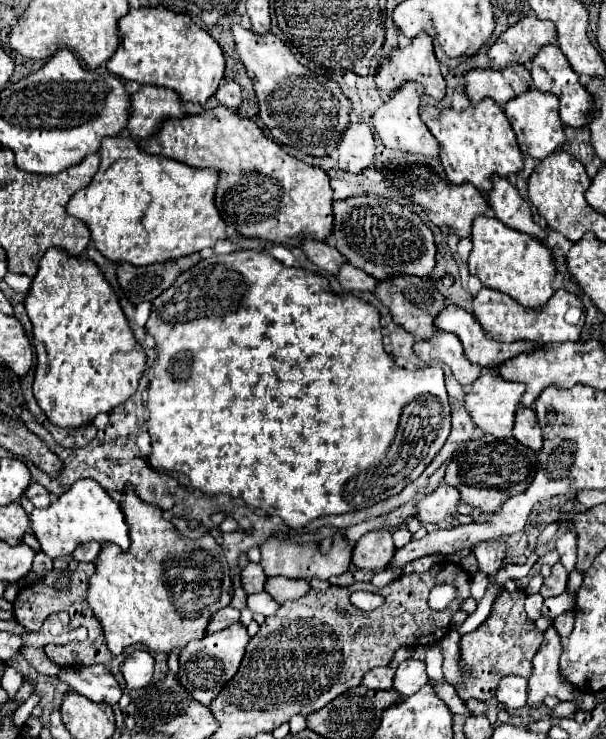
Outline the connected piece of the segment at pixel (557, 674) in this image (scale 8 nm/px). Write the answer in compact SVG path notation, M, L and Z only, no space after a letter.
M553 625L543 633L543 643L533 657L533 675L529 677L529 699L527 705L535 707L543 703L547 695L555 695L559 701L571 701L575 697L575 687L561 677L559 657L561 657L561 637Z

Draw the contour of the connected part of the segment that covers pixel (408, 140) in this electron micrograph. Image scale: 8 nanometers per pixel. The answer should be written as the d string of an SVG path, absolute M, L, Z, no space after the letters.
M405 81L397 91L389 95L389 99L383 101L383 105L373 113L373 127L383 145L387 147L399 147L405 153L421 153L427 157L437 157L437 139L433 139L431 131L425 127L425 123L419 119L419 93L417 83Z

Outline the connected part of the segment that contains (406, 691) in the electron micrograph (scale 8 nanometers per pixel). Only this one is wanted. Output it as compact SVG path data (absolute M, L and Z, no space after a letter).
M407 659L397 667L395 673L395 685L393 689L401 695L413 695L417 693L425 683L429 683L429 677L425 673L425 661L419 659Z

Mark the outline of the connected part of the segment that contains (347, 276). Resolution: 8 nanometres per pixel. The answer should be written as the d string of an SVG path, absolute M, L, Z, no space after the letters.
M345 263L337 275L339 283L347 289L347 291L373 291L377 287L377 279L373 279L371 275L367 275L365 271Z

